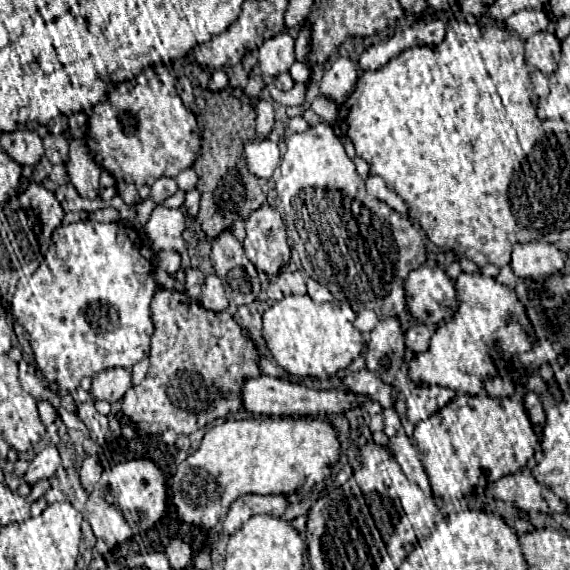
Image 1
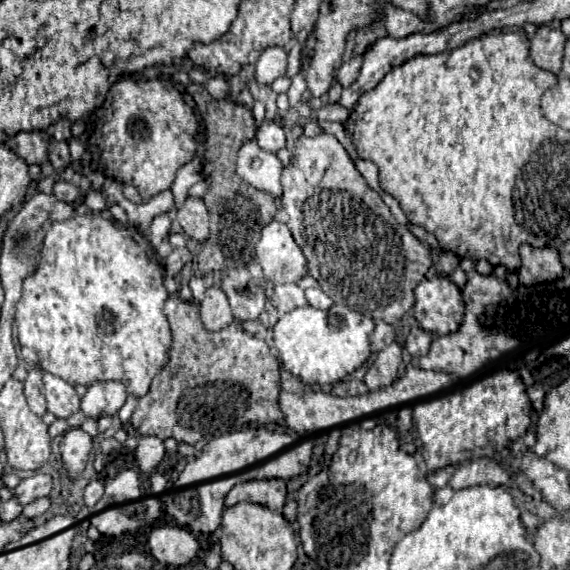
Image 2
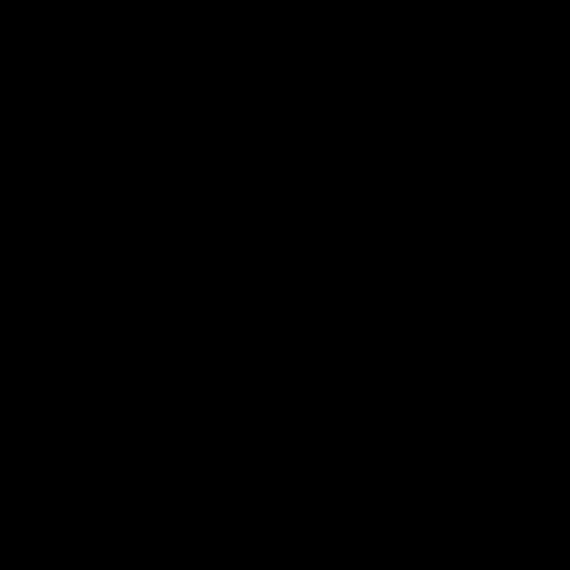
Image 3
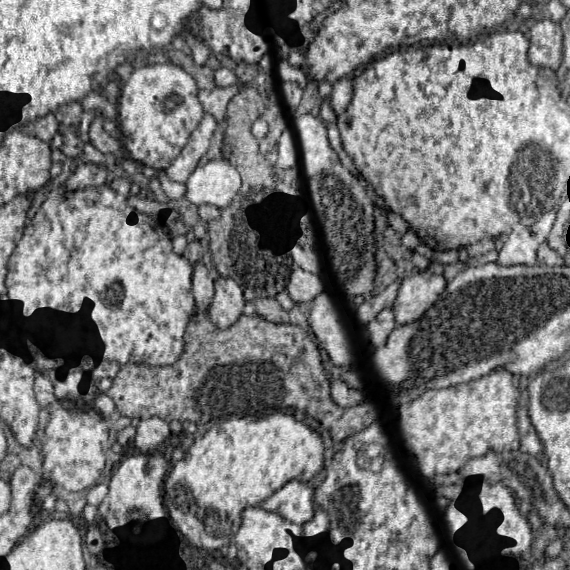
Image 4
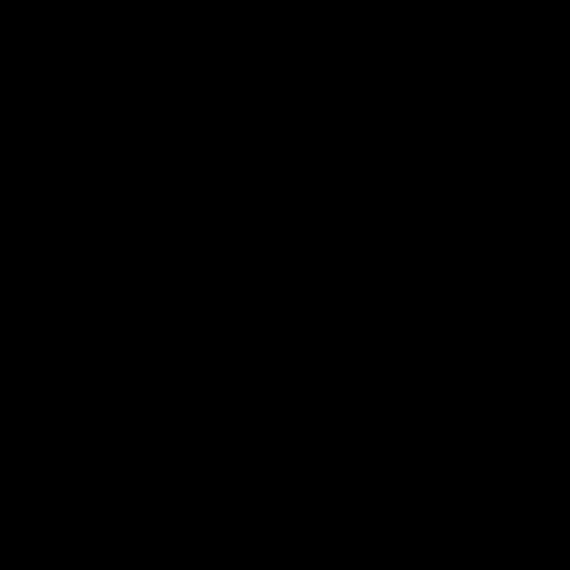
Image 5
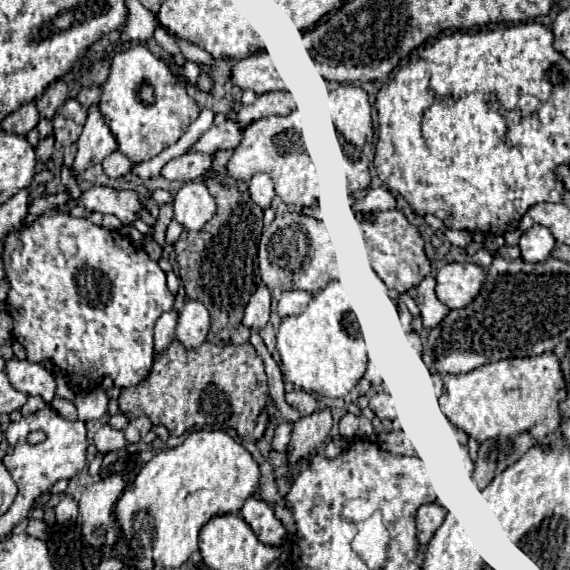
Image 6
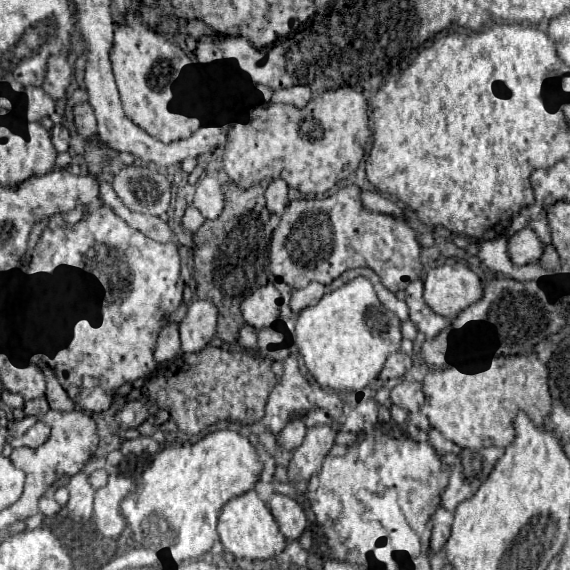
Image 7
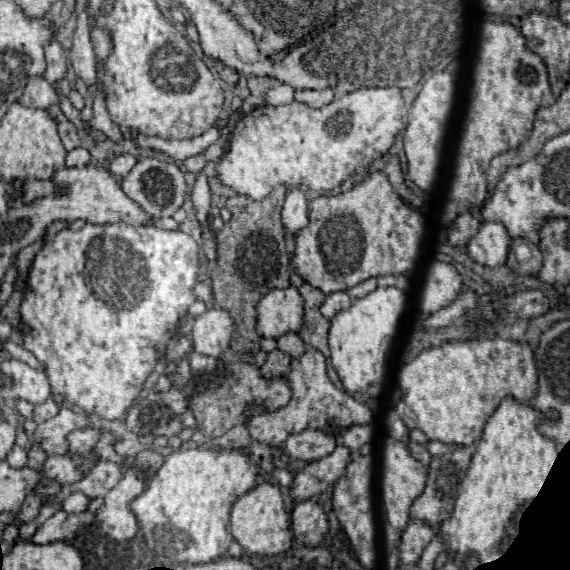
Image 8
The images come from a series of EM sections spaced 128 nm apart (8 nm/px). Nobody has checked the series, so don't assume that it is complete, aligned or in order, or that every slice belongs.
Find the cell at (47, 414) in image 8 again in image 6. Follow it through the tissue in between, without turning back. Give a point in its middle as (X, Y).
(35, 403)

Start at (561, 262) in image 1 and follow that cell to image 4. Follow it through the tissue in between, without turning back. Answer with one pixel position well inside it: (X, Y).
(520, 249)

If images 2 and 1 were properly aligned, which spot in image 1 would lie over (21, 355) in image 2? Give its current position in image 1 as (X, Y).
(16, 342)

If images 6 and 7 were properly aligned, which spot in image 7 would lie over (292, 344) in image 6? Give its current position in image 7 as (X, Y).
(306, 337)

